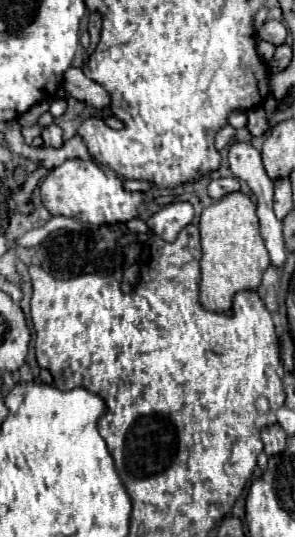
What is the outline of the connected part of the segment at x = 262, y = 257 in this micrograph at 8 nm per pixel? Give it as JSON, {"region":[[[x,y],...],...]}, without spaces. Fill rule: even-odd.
{"region":[[[233,192],[203,210],[199,220],[201,230],[201,282],[199,302],[211,312],[231,312],[233,296],[243,290],[257,290],[261,276],[269,266],[269,254],[259,236],[255,204],[243,192]]]}

